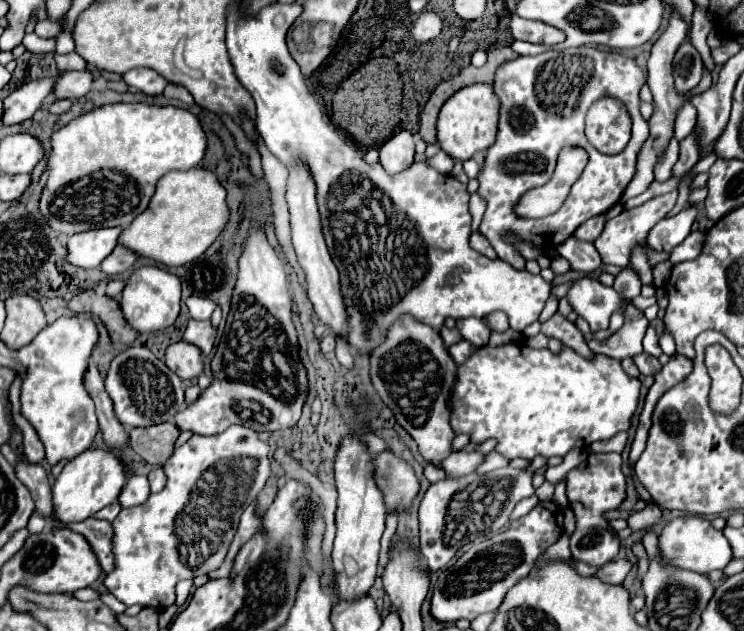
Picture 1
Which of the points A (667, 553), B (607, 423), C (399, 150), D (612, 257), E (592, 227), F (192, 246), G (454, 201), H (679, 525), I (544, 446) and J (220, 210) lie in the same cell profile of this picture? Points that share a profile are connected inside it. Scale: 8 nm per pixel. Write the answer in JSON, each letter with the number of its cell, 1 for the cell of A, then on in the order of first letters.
{"A":1,"B":2,"C":3,"D":4,"E":5,"F":6,"G":7,"H":1,"I":2,"J":6}

